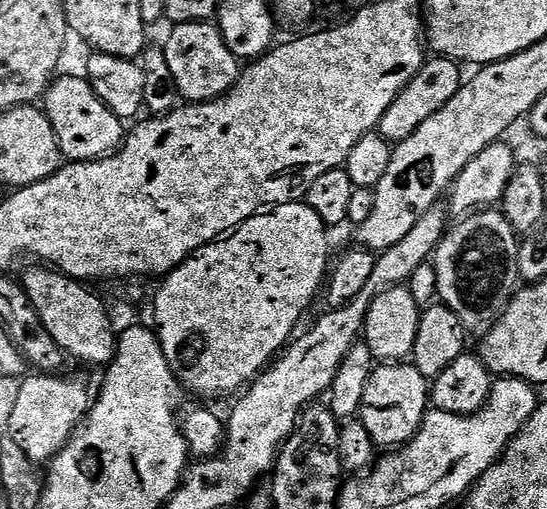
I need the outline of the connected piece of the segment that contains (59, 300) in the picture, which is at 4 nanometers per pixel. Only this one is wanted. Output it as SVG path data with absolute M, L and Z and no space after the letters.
M32 264L22 277L22 285L26 296L30 296L30 304L34 304L38 316L42 316L46 332L50 332L54 344L58 344L69 359L107 367L116 355L118 335L111 327L109 307L92 291L95 289L44 264Z

